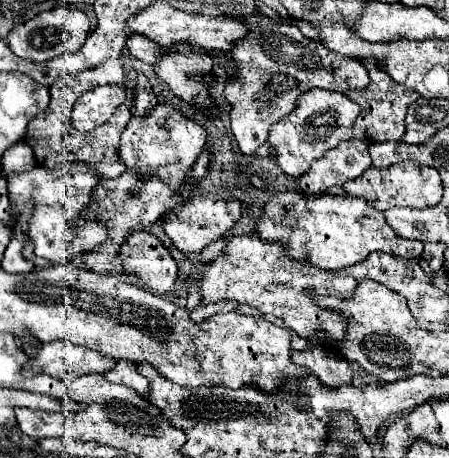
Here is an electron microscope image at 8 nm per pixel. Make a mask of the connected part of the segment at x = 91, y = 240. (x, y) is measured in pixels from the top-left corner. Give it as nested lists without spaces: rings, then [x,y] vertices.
[[[73,163],[69,171],[53,171],[35,167],[27,173],[15,173],[9,177],[9,199],[17,205],[19,213],[23,211],[29,199],[35,199],[35,211],[29,223],[29,235],[35,245],[35,255],[47,257],[53,263],[69,261],[75,255],[83,255],[87,249],[103,243],[107,229],[99,223],[87,223],[79,215],[91,203],[93,187],[99,183],[99,177],[93,169],[83,163]]]

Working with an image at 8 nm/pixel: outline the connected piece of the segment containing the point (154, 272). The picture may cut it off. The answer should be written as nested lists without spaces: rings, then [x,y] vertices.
[[[145,231],[133,233],[121,245],[121,267],[155,295],[169,293],[177,281],[177,261],[155,235]]]

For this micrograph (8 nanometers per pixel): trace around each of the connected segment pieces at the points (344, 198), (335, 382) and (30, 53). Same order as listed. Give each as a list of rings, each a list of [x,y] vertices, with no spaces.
[[[299,191],[277,193],[271,197],[271,203],[263,207],[261,217],[257,221],[257,229],[259,229],[259,237],[263,241],[281,241],[293,259],[307,259],[309,263],[313,263],[321,269],[333,269],[333,271],[361,263],[373,251],[385,251],[385,253],[393,253],[393,255],[405,257],[405,259],[419,259],[423,253],[421,241],[407,241],[407,239],[401,239],[395,235],[395,231],[387,225],[383,211],[371,209],[371,205],[367,205],[367,201],[355,199],[349,195],[339,195],[339,197],[331,197],[331,195],[317,197],[315,195],[313,197],[313,195],[305,195]]]
[[[313,347],[307,351],[293,351],[293,363],[309,367],[325,387],[337,389],[343,385],[351,385],[353,369],[349,361],[343,357],[339,359],[335,351],[325,347]]]
[[[57,7],[51,11],[39,13],[37,17],[33,17],[31,21],[27,21],[23,25],[15,25],[15,29],[11,29],[11,33],[7,33],[5,41],[17,57],[29,59],[35,63],[43,63],[43,61],[55,59],[63,53],[79,51],[89,35],[89,29],[91,29],[91,21],[85,15],[85,11],[71,9],[71,7]]]

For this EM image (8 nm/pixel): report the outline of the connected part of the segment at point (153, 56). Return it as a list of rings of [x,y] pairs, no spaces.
[[[131,35],[131,37],[127,39],[127,49],[129,49],[129,53],[131,53],[133,57],[141,59],[141,61],[147,63],[147,65],[155,65],[155,61],[157,61],[163,53],[167,53],[167,49],[163,49],[161,45],[155,45],[151,39],[147,39],[147,37],[143,37],[143,35]]]

